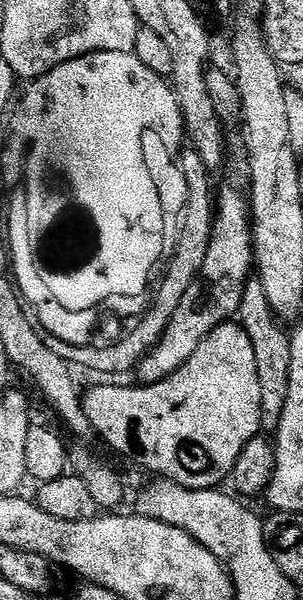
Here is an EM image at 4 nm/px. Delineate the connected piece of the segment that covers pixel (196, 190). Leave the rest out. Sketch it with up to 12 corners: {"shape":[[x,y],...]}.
{"shape":[[181,152],[186,209],[154,304],[119,343],[68,345],[43,334],[75,368],[133,372],[164,337],[201,275],[216,195],[200,153]]}

